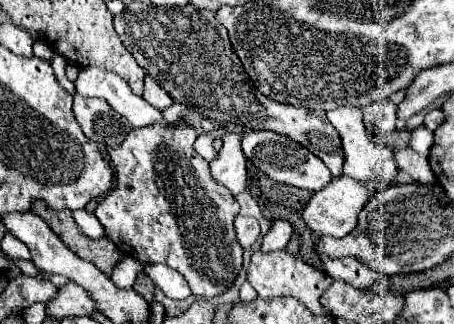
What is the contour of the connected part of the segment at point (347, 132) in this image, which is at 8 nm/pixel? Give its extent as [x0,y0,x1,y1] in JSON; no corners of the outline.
[327,107,399,189]

